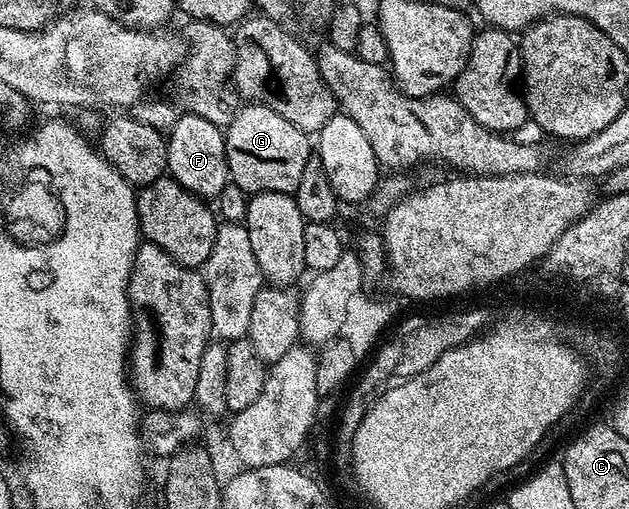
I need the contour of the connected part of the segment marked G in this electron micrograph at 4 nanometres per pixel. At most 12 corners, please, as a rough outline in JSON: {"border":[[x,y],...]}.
{"border":[[246,104],[225,127],[230,182],[293,194],[307,131]]}

